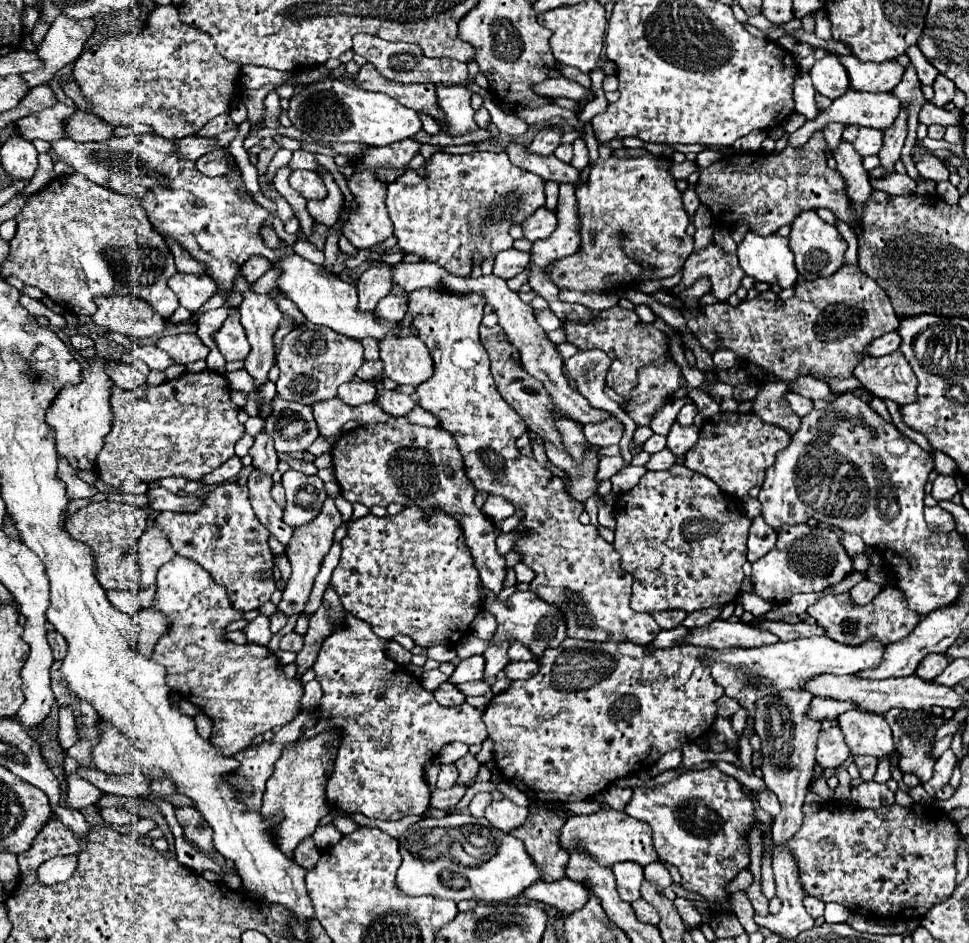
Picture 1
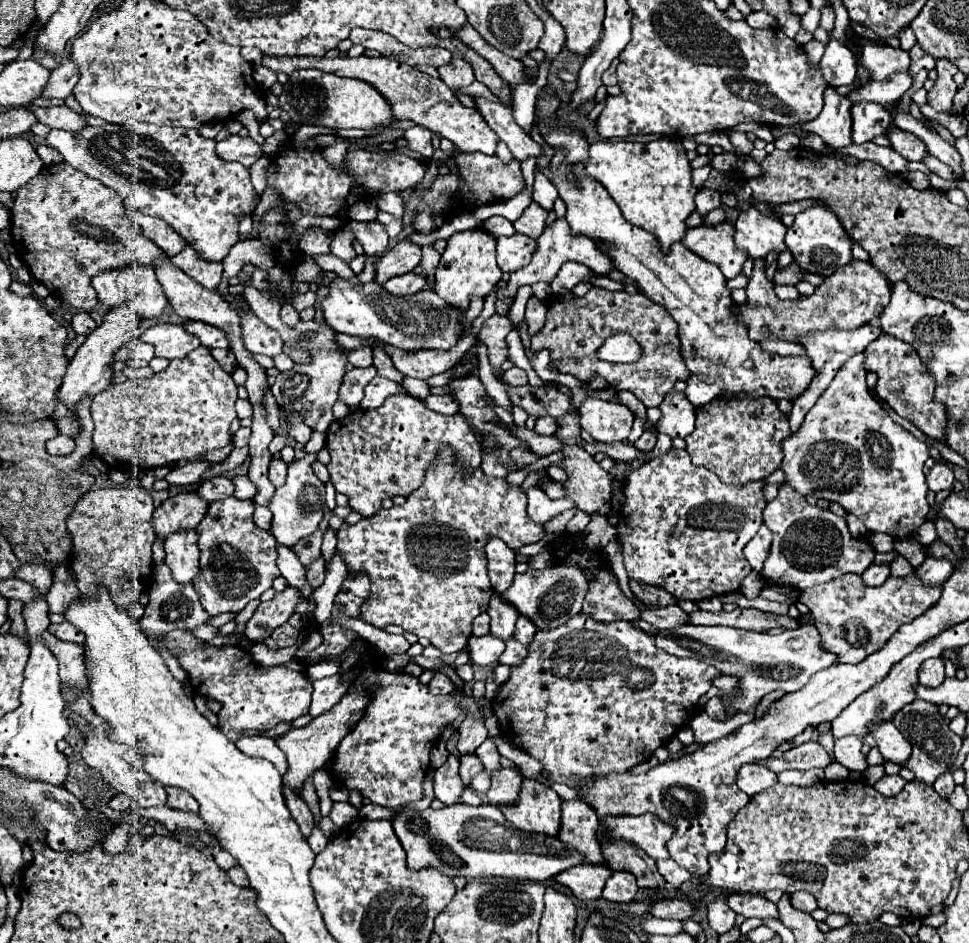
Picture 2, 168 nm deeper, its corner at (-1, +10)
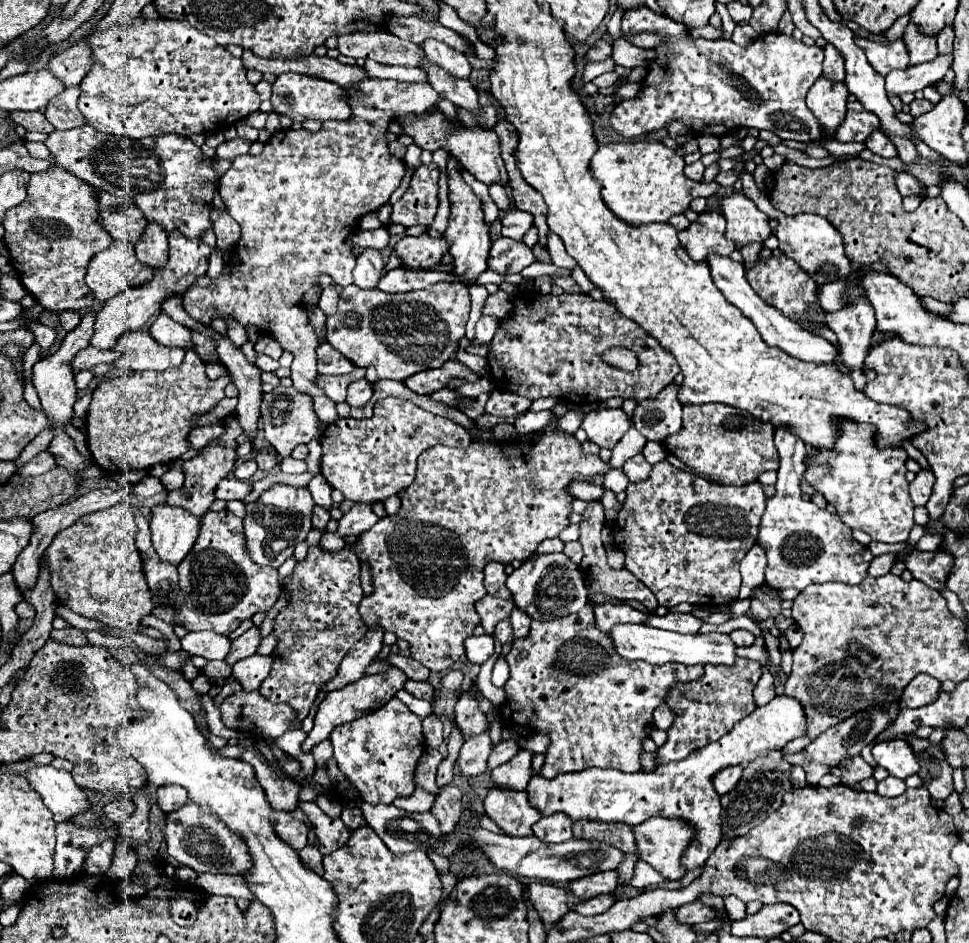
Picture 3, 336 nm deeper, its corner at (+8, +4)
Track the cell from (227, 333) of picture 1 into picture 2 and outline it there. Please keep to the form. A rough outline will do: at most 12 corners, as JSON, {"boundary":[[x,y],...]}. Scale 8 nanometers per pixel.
{"boundary":[[184,320],[182,328],[208,348],[226,348],[226,334],[204,322]]}

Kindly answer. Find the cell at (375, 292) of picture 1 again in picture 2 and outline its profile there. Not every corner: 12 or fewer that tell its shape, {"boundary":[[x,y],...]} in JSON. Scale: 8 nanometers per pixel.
{"boundary":[[402,240],[376,260],[376,282],[412,272],[422,248]]}

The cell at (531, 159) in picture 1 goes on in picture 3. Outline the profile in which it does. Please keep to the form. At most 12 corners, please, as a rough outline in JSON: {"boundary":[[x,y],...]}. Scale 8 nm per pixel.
{"boundary":[[429,60],[429,84],[441,98],[469,112],[481,110],[479,94],[469,80],[447,76]]}

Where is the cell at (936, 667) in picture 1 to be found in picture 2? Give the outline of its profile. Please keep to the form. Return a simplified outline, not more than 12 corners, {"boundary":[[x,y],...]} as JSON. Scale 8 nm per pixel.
{"boundary":[[940,658],[922,662],[918,678],[922,686],[936,688],[944,682]]}

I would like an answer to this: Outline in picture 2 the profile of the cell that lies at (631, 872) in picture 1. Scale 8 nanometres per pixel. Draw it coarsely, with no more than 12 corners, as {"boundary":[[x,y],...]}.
{"boundary":[[614,872],[602,898],[632,902],[638,886],[630,872]]}

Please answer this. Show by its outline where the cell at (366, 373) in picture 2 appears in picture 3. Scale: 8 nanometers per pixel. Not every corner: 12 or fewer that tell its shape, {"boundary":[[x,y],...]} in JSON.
{"boundary":[[363,368],[343,376],[317,376],[317,386],[333,400],[343,402],[347,386],[365,378]]}

